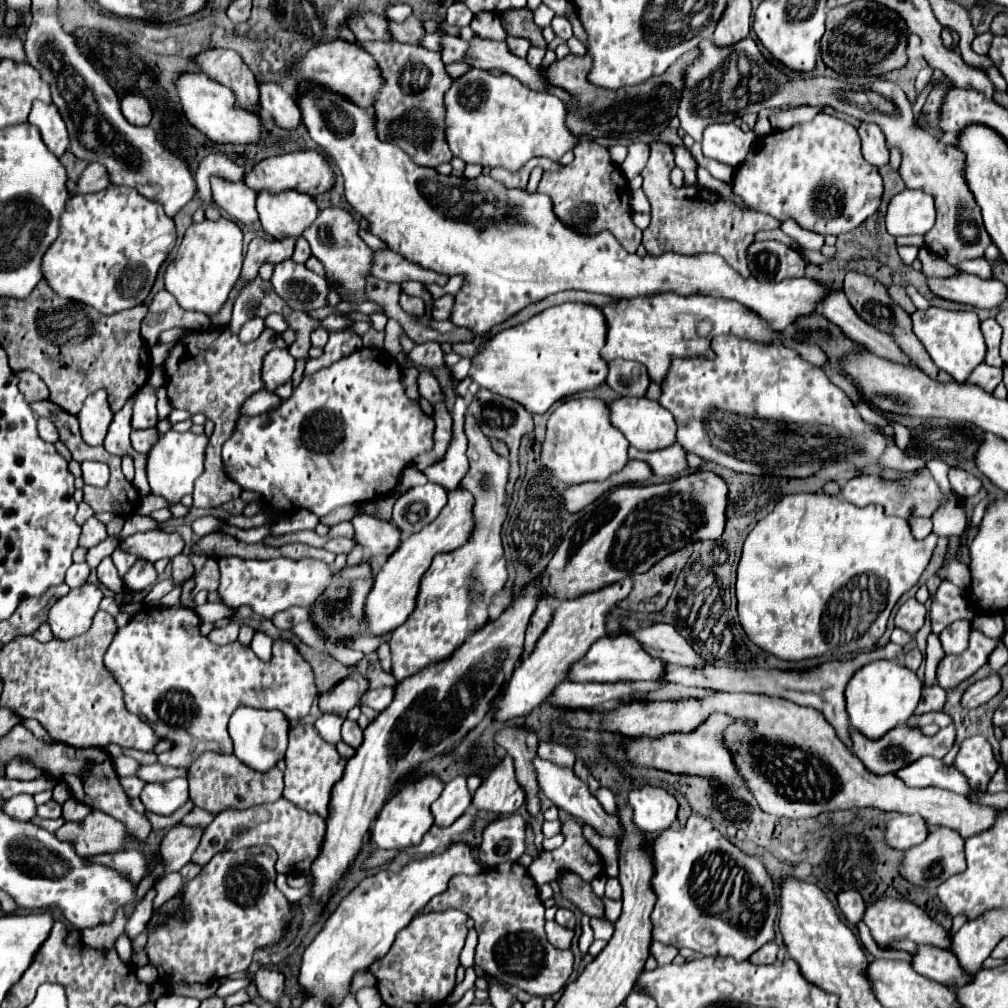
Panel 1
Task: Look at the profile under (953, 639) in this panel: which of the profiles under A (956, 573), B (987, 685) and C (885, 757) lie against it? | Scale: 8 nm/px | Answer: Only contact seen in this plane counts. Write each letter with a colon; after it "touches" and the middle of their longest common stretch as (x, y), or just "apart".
A: apart
B: apart
C: apart

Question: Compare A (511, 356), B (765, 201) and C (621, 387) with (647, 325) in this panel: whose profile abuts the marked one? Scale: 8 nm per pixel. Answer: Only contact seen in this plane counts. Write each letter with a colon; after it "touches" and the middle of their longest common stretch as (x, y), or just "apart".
A: touches (605, 335)
B: apart
C: touches (635, 362)

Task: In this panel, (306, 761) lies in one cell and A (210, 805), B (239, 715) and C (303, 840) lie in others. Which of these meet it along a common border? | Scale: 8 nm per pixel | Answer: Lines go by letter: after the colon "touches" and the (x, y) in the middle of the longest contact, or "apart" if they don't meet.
A: touches (283, 784)
B: touches (287, 740)
C: touches (303, 808)

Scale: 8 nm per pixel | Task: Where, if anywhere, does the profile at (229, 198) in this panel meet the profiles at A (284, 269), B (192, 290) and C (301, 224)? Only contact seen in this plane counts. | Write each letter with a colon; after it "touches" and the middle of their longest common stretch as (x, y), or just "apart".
A: apart
B: touches (230, 218)
C: touches (255, 207)

